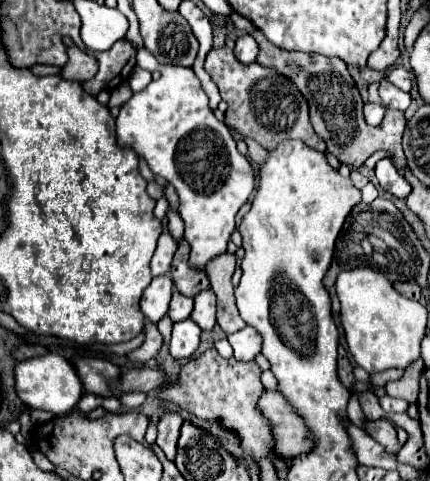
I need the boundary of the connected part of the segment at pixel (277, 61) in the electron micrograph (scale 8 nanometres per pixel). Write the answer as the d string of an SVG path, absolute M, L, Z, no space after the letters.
M255 29L255 41L259 43L257 63L263 67L271 67L283 75L287 75L299 91L309 101L309 115L315 133L327 143L327 151L333 153L341 163L357 169L361 167L375 151L385 149L393 153L393 163L403 173L405 159L401 149L401 135L405 129L405 117L399 110L387 109L383 123L379 127L367 127L363 119L363 101L361 95L347 71L347 65L335 57L323 57L319 53L301 53L301 51L285 51L267 41L267 37Z

